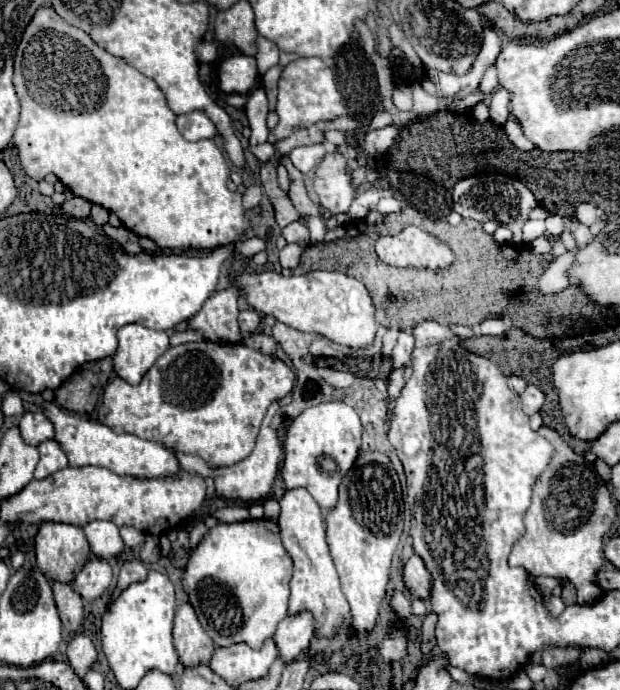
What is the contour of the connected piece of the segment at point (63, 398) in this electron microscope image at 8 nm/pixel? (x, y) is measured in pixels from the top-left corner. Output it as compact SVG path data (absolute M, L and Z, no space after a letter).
M110 356L78 366L72 376L60 388L56 388L56 402L62 402L62 408L78 414L92 414L104 386L110 380L110 372Z

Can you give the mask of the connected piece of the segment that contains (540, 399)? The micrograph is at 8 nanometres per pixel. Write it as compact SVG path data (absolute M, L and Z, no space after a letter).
M528 386L528 388L524 390L524 394L522 394L522 404L524 404L524 412L526 412L528 416L532 416L532 414L536 414L536 412L542 408L542 404L544 404L544 394L542 394L536 386Z

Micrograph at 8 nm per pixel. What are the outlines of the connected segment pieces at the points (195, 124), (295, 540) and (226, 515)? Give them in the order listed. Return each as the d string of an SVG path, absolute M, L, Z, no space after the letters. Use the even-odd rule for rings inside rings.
M188 112L188 114L178 116L176 126L178 126L180 134L190 142L216 136L216 126L202 112Z
M306 488L286 490L278 502L280 502L278 526L282 534L282 544L294 562L288 614L296 614L298 610L310 610L316 620L316 636L318 638L334 636L338 634L342 624L350 628L350 606L340 590L338 574L328 552L326 524L322 518L322 510Z
M220 508L212 516L218 518L218 522L242 522L250 518L246 508Z

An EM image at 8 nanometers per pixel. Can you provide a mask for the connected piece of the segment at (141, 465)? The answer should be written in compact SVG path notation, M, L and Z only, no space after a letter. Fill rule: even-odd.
M16 390L22 400L34 402L36 406L44 408L44 414L52 420L56 428L58 442L62 444L62 450L66 450L70 466L102 466L108 468L120 476L134 476L134 478L164 478L164 476L174 476L180 472L180 464L176 454L162 442L152 442L152 440L142 440L134 434L118 434L106 424L94 422L90 418L82 416L72 416L66 414L60 406L54 402L46 402L42 394L32 394L26 390Z

